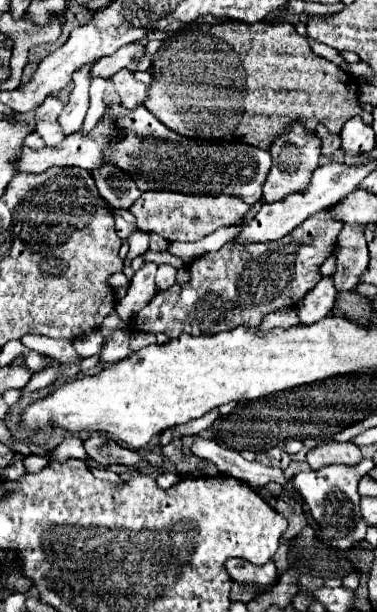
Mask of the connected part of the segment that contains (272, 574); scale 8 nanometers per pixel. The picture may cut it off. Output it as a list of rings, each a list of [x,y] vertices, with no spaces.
[[[229,559],[225,563],[225,569],[229,577],[243,585],[243,587],[259,587],[259,589],[271,589],[279,581],[279,573],[273,561],[267,561],[265,565],[253,565],[245,559]]]

